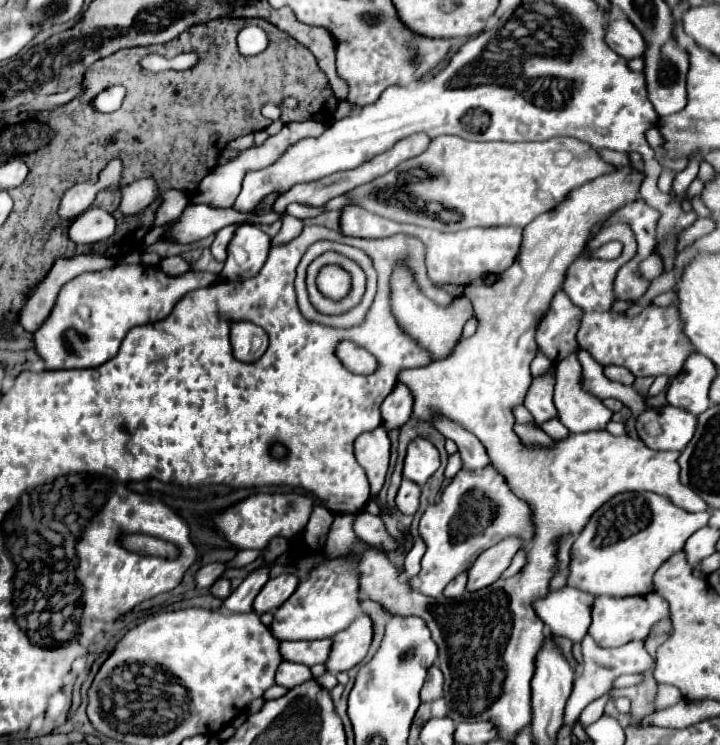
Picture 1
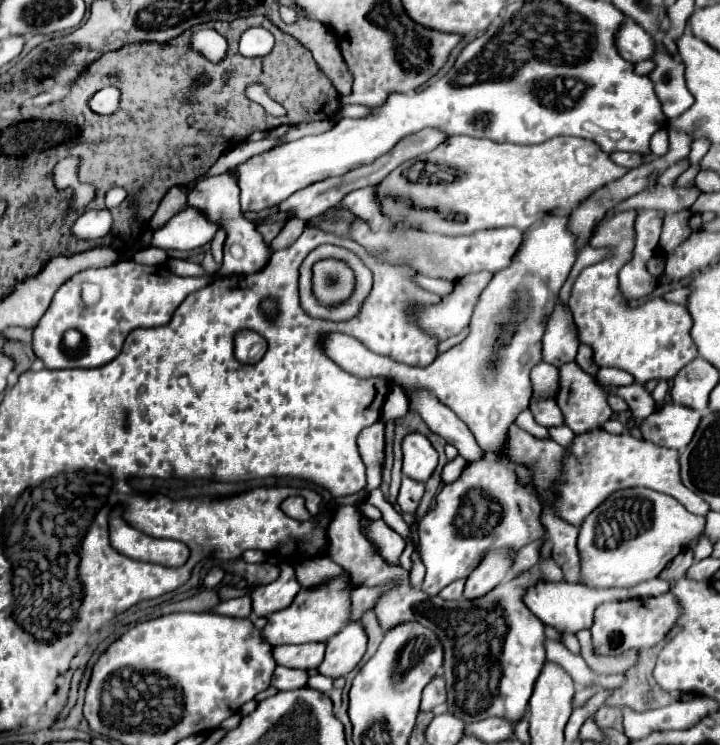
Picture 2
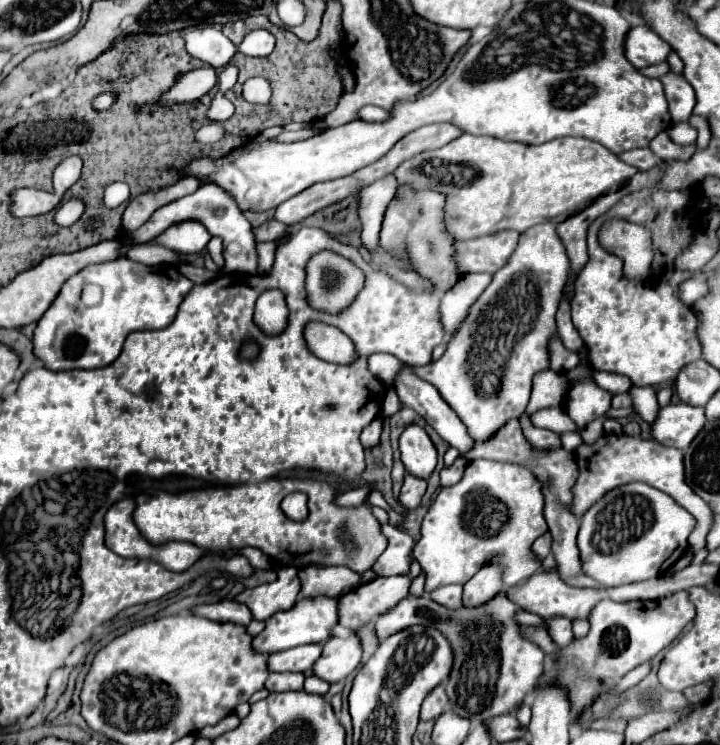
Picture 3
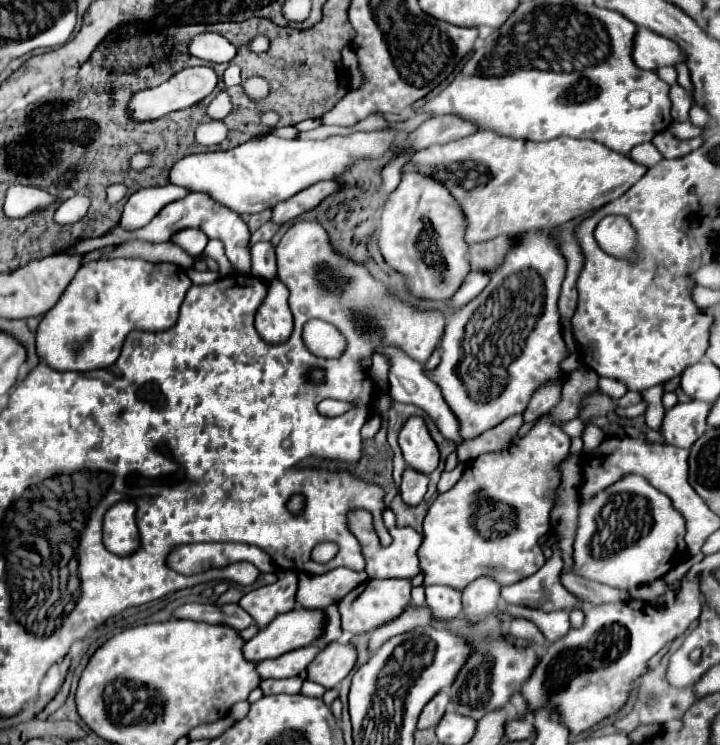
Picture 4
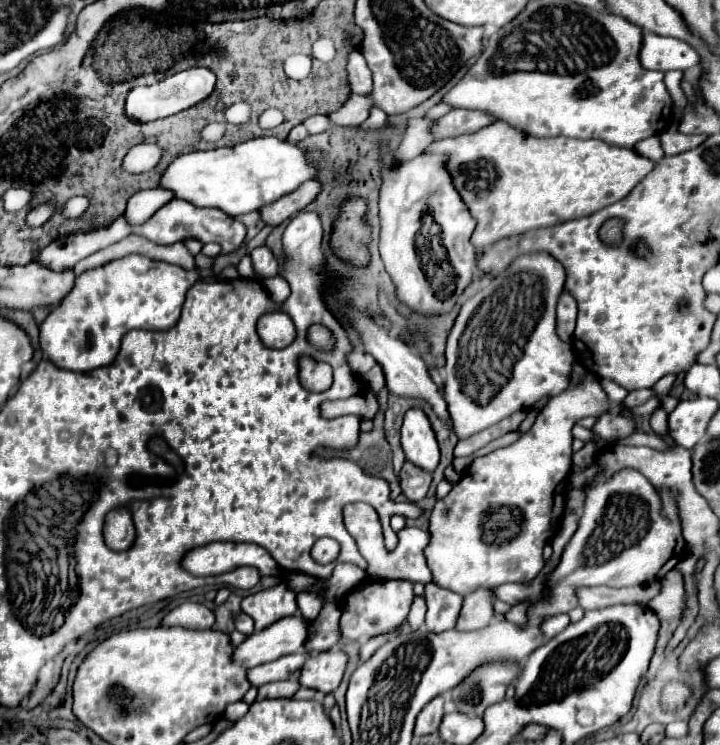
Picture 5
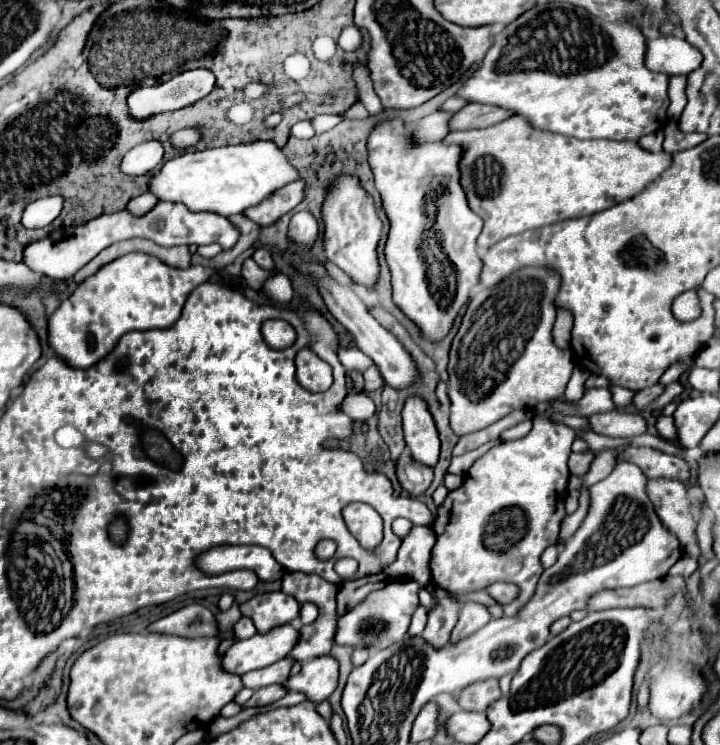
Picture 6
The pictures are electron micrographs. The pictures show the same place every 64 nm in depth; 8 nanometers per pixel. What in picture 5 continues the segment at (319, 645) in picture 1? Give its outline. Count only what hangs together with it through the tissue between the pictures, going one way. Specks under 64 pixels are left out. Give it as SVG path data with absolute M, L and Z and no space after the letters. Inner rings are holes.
M296 652L296 654L290 654L290 656L282 656L270 664L262 664L262 666L256 666L252 670L248 670L248 680L254 688L260 688L262 684L268 684L268 682L278 682L278 680L286 680L290 678L298 668L302 668L304 660L308 658L306 652Z

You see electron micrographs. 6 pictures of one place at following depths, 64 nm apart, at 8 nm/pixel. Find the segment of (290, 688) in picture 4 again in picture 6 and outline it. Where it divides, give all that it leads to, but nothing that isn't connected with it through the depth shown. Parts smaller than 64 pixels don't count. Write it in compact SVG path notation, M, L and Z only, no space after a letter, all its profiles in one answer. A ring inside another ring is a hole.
M274 684L274 686L268 686L268 688L260 688L260 690L254 692L254 696L246 704L242 704L242 708L250 708L250 706L270 706L276 700L280 700L282 696L286 696L286 690L280 684Z

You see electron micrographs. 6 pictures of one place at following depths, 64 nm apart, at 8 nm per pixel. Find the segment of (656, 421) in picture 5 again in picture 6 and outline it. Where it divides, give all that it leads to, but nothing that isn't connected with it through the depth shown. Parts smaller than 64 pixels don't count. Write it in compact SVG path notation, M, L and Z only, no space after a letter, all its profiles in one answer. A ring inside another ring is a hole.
M660 416L658 418L658 424L656 424L660 436L664 436L666 440L676 440L678 434L676 434L676 428L674 428L674 420L672 418L666 418L666 416Z

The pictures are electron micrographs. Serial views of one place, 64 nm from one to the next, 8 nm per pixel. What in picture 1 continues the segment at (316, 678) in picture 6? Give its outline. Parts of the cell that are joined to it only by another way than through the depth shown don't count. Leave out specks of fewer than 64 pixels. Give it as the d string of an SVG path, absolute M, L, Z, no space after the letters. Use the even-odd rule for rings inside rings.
M360 614L346 630L332 638L330 656L326 660L326 672L348 672L364 660L372 642L372 622L366 614Z

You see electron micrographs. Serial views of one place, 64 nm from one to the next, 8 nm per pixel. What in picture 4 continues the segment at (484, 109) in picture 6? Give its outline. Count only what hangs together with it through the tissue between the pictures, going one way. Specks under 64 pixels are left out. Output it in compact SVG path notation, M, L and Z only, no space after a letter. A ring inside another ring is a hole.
M436 116L424 122L416 132L412 132L406 142L414 144L420 150L432 144L446 144L450 140L458 140L462 136L474 134L476 130L478 128L474 128L470 120L462 120L462 116Z

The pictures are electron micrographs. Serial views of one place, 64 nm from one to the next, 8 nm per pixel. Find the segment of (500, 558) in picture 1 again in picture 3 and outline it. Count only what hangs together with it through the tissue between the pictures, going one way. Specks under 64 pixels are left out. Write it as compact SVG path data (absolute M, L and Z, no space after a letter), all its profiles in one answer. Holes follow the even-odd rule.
M496 564L484 566L478 576L470 578L464 584L464 606L466 608L476 608L478 604L490 602L498 592L504 590L502 582L502 568Z

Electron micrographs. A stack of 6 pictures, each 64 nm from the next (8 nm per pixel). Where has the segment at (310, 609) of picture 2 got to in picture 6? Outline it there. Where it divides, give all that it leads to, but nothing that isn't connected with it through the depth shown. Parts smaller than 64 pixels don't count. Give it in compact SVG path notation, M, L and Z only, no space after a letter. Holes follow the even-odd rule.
M290 624L278 626L268 634L256 634L248 640L234 642L222 656L222 668L226 668L226 672L244 676L246 672L266 668L286 658L296 642L298 630L294 630Z

